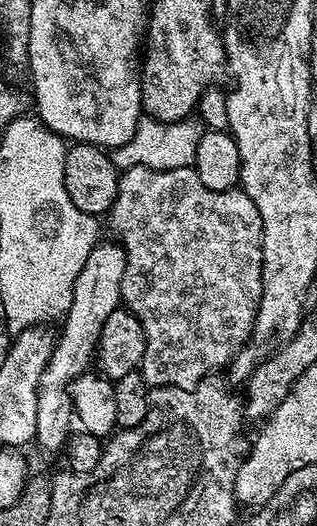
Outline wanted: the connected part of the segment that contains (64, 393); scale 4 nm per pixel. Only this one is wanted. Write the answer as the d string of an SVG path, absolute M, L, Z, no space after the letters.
M101 240L86 259L86 267L78 271L78 279L74 279L72 302L68 312L62 318L64 327L58 331L53 354L42 371L38 381L37 403L38 419L35 447L44 453L56 453L69 444L70 434L74 429L72 412L72 380L89 368L96 351L96 340L100 338L102 323L106 323L110 311L121 308L122 275L126 271L126 255L120 243L111 245Z

